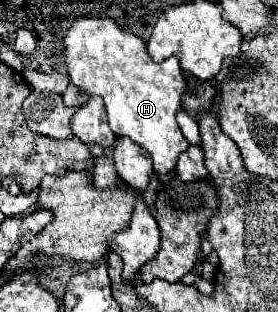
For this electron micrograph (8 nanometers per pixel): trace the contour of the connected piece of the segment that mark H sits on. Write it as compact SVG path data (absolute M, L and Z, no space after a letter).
M99 16L75 18L63 42L65 42L65 64L69 68L71 82L81 92L87 92L91 96L97 94L103 98L111 130L117 136L127 136L135 144L143 146L153 158L155 172L163 178L165 184L169 184L167 174L175 168L177 156L189 146L189 142L181 134L181 128L175 122L175 114L177 110L181 110L181 94L185 92L185 78L183 78L183 70L179 68L177 58L172 56L162 62L154 62L147 54L145 42L137 34L123 30L113 18L107 18L107 16L105 18L99 18Z

